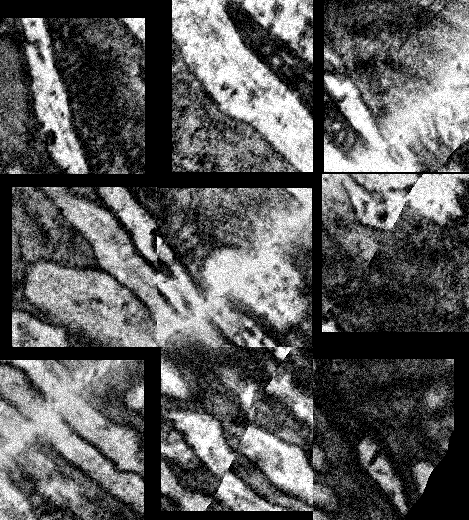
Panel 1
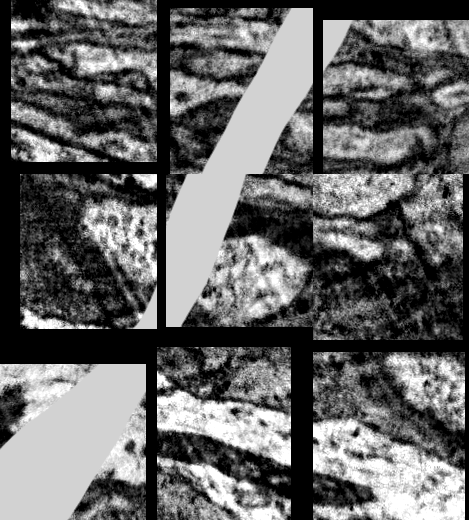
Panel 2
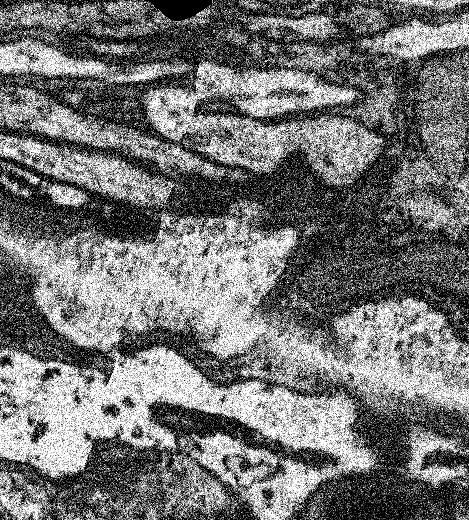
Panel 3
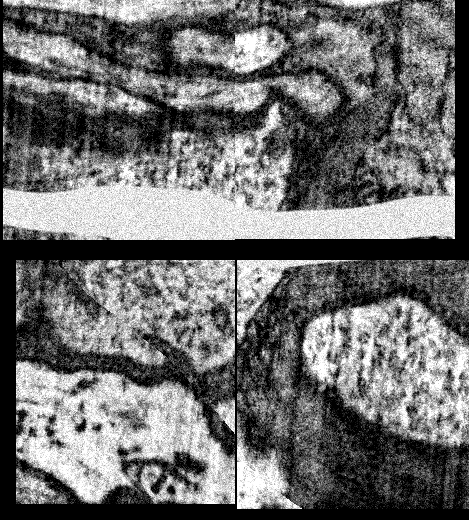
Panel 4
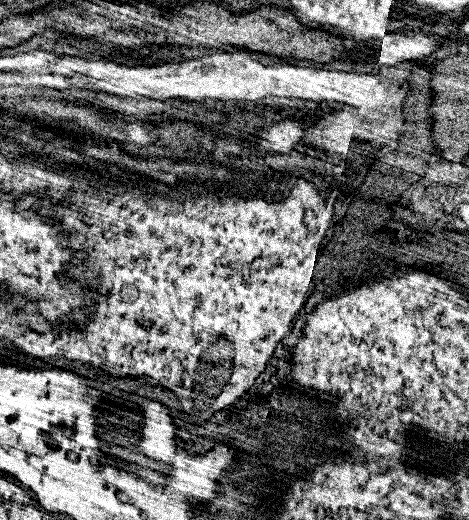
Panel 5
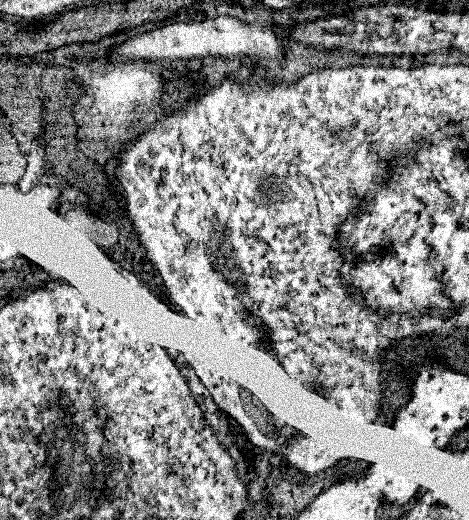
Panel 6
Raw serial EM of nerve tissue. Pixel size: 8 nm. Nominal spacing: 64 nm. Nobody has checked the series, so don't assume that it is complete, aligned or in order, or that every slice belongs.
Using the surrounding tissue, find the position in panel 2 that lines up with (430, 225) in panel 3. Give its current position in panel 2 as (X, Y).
(449, 250)

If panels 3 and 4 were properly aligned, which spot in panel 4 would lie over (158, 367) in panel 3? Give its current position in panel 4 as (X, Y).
(171, 401)

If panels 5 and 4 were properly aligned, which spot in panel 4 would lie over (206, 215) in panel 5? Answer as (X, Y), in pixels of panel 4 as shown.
(198, 129)

